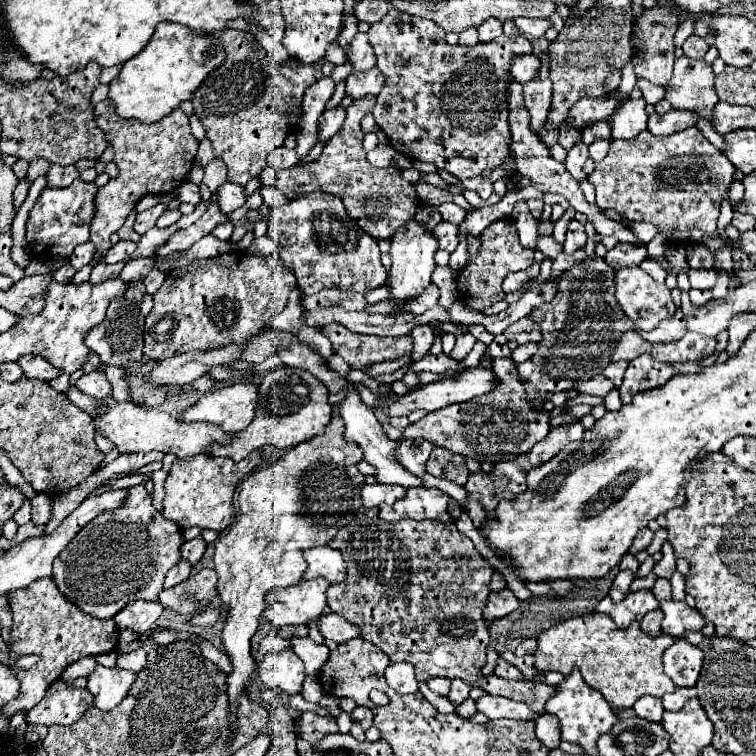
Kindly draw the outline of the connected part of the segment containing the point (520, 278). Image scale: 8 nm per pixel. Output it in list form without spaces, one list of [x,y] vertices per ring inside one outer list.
[[[535,263],[531,269],[525,269],[525,271],[519,271],[519,273],[509,273],[503,281],[503,291],[505,293],[513,293],[513,291],[519,291],[525,283],[533,281],[535,277],[539,275],[539,265]]]

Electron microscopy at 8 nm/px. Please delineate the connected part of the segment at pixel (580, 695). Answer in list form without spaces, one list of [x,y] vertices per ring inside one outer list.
[[[573,669],[573,673],[569,673],[567,677],[563,677],[563,681],[555,687],[555,695],[547,701],[545,711],[559,717],[559,721],[561,721],[561,739],[579,743],[585,749],[587,755],[597,753],[595,741],[599,739],[599,735],[607,733],[611,729],[611,725],[615,725],[615,721],[617,721],[615,711],[605,705],[603,695],[599,691],[591,689],[589,685],[585,685],[585,681],[583,681],[583,677],[577,669]]]

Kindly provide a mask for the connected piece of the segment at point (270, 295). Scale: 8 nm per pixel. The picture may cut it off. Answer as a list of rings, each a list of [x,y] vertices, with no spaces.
[[[233,251],[213,259],[195,259],[185,267],[165,273],[165,283],[153,295],[155,305],[145,321],[145,357],[165,359],[191,349],[217,349],[229,343],[245,343],[279,315],[291,289],[297,287],[279,255],[259,257]]]

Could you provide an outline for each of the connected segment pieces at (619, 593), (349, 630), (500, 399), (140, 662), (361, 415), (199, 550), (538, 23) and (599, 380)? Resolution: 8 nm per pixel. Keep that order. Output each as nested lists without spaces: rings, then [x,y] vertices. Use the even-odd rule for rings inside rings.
[[[619,571],[617,577],[615,577],[615,581],[613,581],[613,587],[609,591],[609,597],[613,601],[621,601],[623,597],[627,597],[629,585],[631,585],[633,579],[635,579],[635,573],[633,571]]]
[[[331,613],[331,615],[323,615],[319,621],[319,631],[325,639],[331,639],[335,643],[345,643],[349,639],[359,637],[359,627],[355,627],[353,623],[349,623],[345,617]]]
[[[497,357],[493,361],[495,371],[499,379],[503,381],[499,389],[491,391],[485,397],[477,397],[475,401],[465,401],[463,405],[451,405],[443,407],[439,411],[427,413],[417,423],[411,423],[401,439],[415,439],[415,437],[427,437],[429,441],[435,441],[435,445],[451,449],[453,453],[459,453],[463,457],[473,457],[479,463],[481,461],[509,461],[517,457],[519,453],[525,453],[535,443],[539,443],[549,433],[549,413],[537,413],[529,407],[521,405],[521,385],[517,381],[515,363],[511,357]]]
[[[135,649],[131,653],[123,653],[123,655],[117,657],[117,667],[137,673],[137,669],[141,669],[145,665],[145,655],[147,653],[143,649]]]
[[[349,391],[349,395],[347,395],[337,407],[339,407],[339,413],[341,413],[343,421],[345,421],[345,437],[351,439],[351,441],[355,441],[355,443],[363,449],[365,459],[375,467],[375,479],[377,479],[377,483],[401,485],[401,487],[405,487],[405,489],[409,489],[409,487],[423,487],[423,479],[419,479],[417,475],[409,473],[409,471],[397,461],[397,457],[395,457],[397,441],[391,441],[391,439],[385,435],[385,431],[383,431],[383,427],[381,427],[381,423],[379,423],[379,419],[377,419],[377,415],[375,415],[375,411],[373,411],[371,407],[367,407],[367,405],[359,399],[359,395],[357,395],[355,391]]]
[[[195,537],[195,539],[191,539],[191,541],[185,541],[185,545],[181,547],[181,553],[183,553],[183,559],[187,559],[187,561],[191,561],[193,565],[203,557],[203,553],[205,553],[205,541],[201,539],[201,537]]]
[[[519,17],[519,19],[515,19],[515,25],[517,25],[519,33],[523,33],[527,37],[541,37],[553,23],[551,23],[551,19],[527,19],[527,17]]]
[[[595,375],[577,387],[581,395],[595,395],[595,397],[605,397],[611,389],[613,389],[613,383],[603,375]]]

